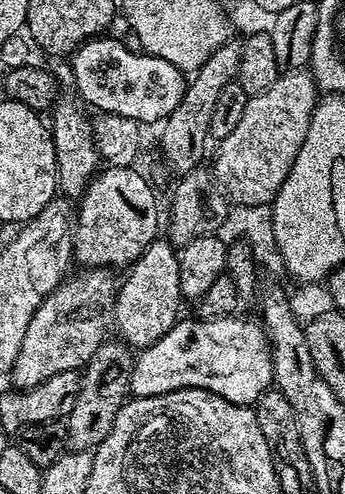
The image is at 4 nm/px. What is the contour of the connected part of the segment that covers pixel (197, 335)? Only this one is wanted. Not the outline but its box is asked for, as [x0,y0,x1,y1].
[129,317,274,404]

